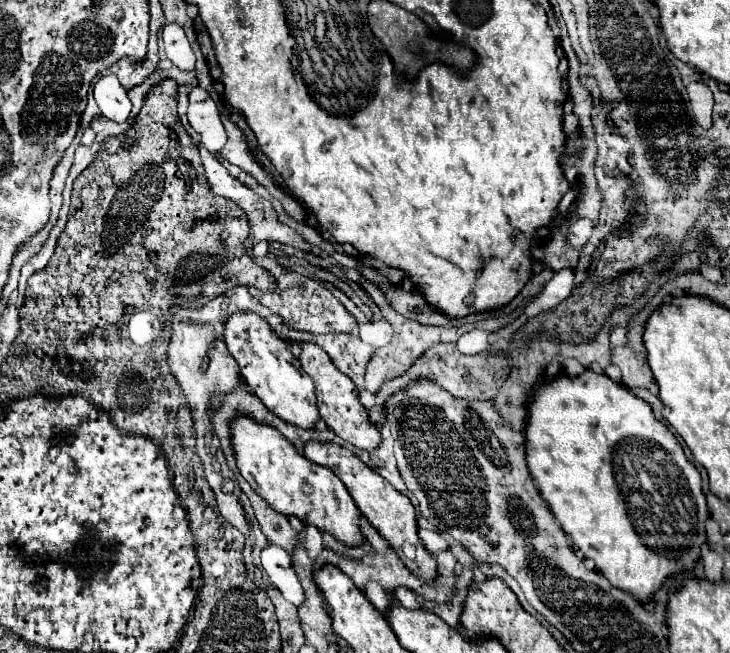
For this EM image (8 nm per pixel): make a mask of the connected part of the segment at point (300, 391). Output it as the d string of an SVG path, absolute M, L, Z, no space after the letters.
M237 312L225 324L225 344L241 368L243 380L249 384L251 392L273 412L277 418L313 430L319 422L317 396L313 380L303 372L299 358L289 350L289 344L269 328L269 324L253 312Z

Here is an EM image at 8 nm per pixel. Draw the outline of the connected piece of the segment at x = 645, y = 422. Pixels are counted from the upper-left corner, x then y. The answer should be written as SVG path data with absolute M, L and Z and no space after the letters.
M585 370L583 374L569 378L565 374L559 374L553 382L543 384L529 402L529 420L525 428L527 438L527 466L531 476L539 482L541 496L551 506L553 516L563 526L565 534L573 540L575 548L581 552L583 558L591 558L595 562L595 568L619 590L625 590L633 596L637 596L639 602L649 602L653 594L663 586L665 578L681 574L681 572L693 572L697 566L697 560L701 558L701 546L707 544L705 536L705 520L709 518L709 508L705 504L705 494L701 492L701 474L699 470L685 458L681 444L675 440L671 430L667 430L651 412L651 406L631 394L625 386L615 384L605 374L595 374L593 370Z

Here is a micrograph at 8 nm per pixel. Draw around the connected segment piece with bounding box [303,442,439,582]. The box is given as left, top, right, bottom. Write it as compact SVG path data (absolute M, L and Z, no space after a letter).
M307 442L303 446L305 456L319 464L319 466L327 466L349 490L349 494L353 496L355 504L359 506L361 514L369 520L369 524L389 542L389 546L399 554L399 558L403 560L403 564L423 582L431 582L435 580L437 574L437 564L435 558L423 548L423 542L417 536L417 520L415 520L415 508L411 504L411 500L397 492L395 488L391 488L391 484L387 484L387 480L383 480L377 472L373 472L371 468L367 468L351 450L341 448L337 444L319 444L319 442Z

